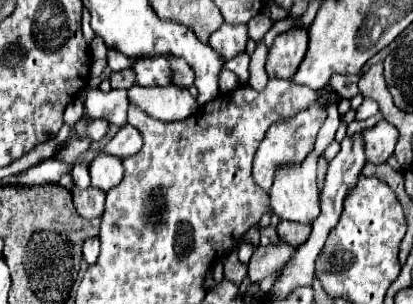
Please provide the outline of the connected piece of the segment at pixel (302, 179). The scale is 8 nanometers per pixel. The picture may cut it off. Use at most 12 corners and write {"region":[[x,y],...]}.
{"region":[[328,104],[312,153],[300,166],[280,166],[270,188],[276,216],[312,222],[318,208],[316,162],[340,126]]}

